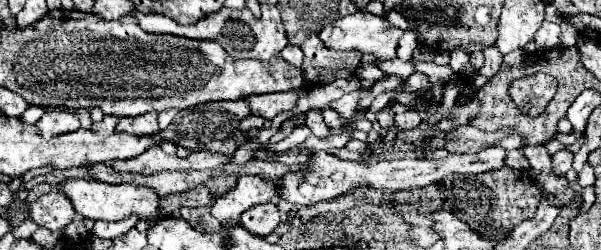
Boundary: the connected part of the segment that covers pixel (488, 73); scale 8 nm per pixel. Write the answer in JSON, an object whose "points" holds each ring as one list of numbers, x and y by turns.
{"points":[[488,46,488,48,484,48,484,58,486,58,486,62,484,62,484,66,478,70,478,74,486,76,486,78,490,80,490,78,500,70,502,54,500,54,500,50,498,50,496,46]]}

